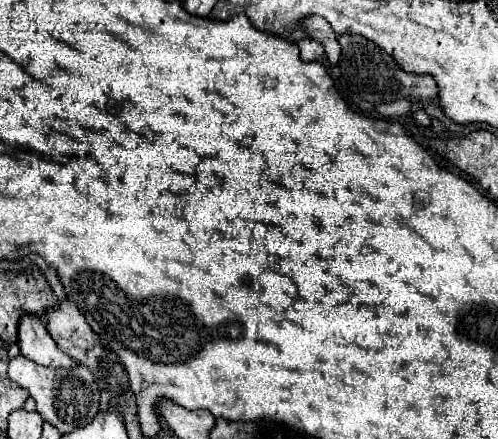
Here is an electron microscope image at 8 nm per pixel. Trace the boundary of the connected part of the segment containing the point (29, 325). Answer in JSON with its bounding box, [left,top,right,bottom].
[18,315,74,369]

